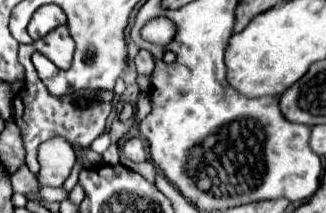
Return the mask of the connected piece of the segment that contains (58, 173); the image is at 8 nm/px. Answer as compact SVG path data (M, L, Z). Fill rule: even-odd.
M52 137L38 147L38 163L38 183L60 187L68 179L76 163L76 155L64 137Z

